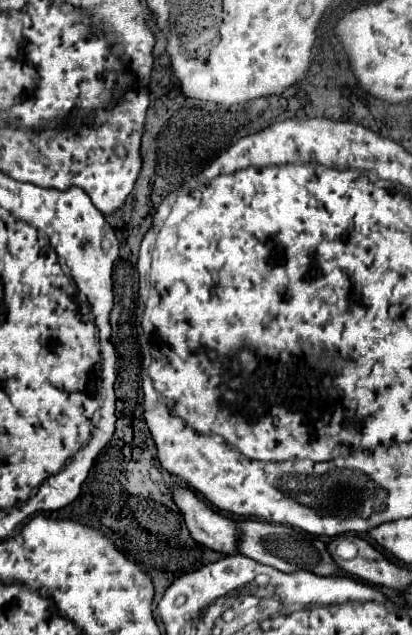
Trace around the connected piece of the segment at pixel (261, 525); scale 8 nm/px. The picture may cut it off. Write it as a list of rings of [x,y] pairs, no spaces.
[[[245,520],[239,522],[243,536],[239,542],[239,552],[243,556],[249,556],[261,564],[267,564],[279,572],[297,572],[297,570],[307,570],[317,576],[333,576],[339,574],[341,568],[333,562],[333,556],[327,550],[325,538],[311,536],[303,530],[295,530],[291,526],[279,526],[279,524],[267,524],[267,522],[257,522],[257,520]]]

